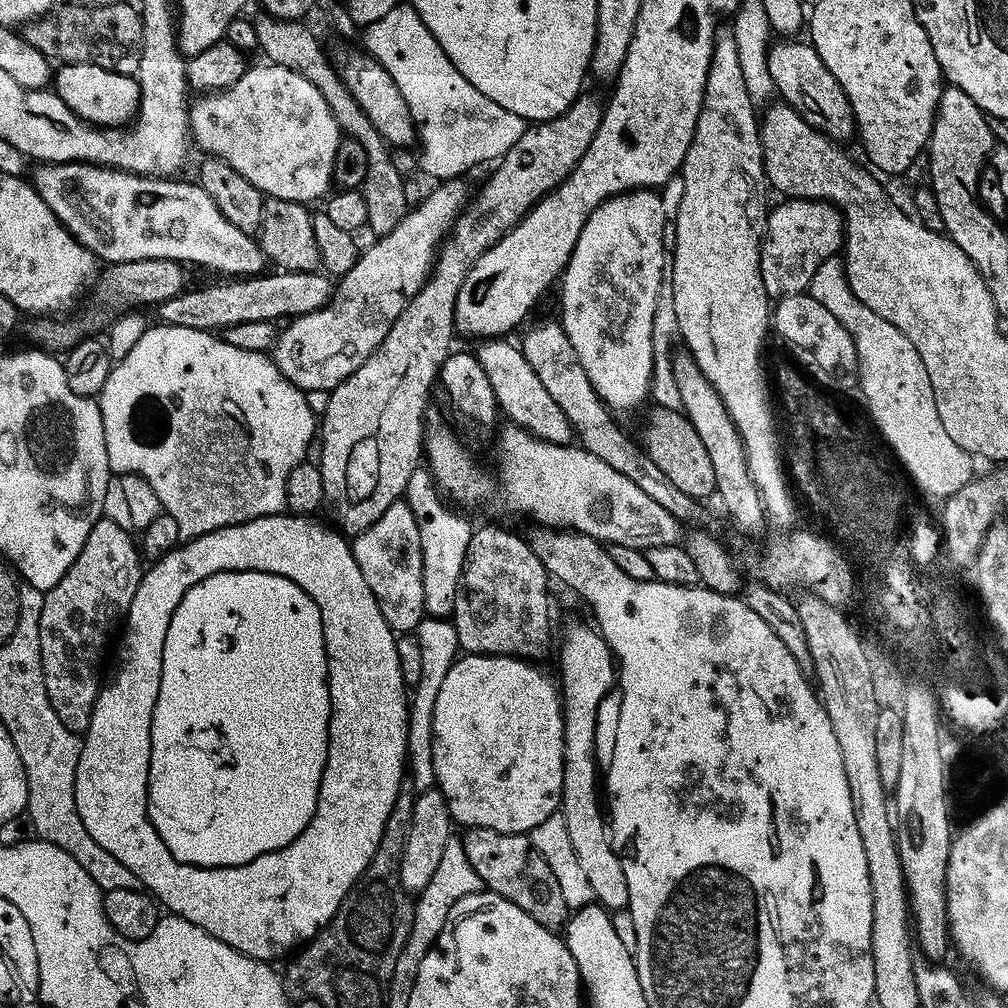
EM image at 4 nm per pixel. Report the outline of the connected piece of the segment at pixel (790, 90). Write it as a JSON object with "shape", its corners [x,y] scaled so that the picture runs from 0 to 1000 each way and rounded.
{"shape":[[[786,38],[781,42],[767,43],[762,49],[762,68],[771,92],[775,91],[777,102],[783,103],[804,125],[808,125],[815,133],[825,139],[838,141],[850,134],[849,119],[845,115],[845,106],[839,93],[819,69],[815,58],[812,58],[805,43],[793,44],[793,39]]]}

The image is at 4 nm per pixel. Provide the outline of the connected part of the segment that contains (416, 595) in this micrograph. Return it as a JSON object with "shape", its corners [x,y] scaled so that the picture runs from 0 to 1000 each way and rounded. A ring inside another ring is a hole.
{"shape":[[[404,495],[393,496],[363,526],[352,529],[348,537],[351,558],[367,581],[367,589],[379,605],[379,613],[388,621],[390,628],[409,629],[423,608],[419,589],[419,538],[417,523],[407,506]]]}

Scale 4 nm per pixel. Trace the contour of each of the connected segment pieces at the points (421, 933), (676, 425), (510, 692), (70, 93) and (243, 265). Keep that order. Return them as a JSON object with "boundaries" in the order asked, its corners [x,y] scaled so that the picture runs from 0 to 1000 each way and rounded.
{"boundaries":[[[[452,831],[444,833],[442,843],[438,843],[438,852],[431,863],[431,871],[427,871],[427,875],[423,875],[421,882],[412,890],[407,927],[399,938],[399,946],[393,955],[392,975],[404,977],[407,970],[412,969],[419,950],[425,945],[425,941],[432,938],[438,919],[445,912],[444,908],[450,895],[454,895],[460,889],[475,885],[479,881],[478,871],[474,869],[470,859],[466,859],[466,851],[462,851],[459,836]]],[[[651,405],[644,411],[637,443],[669,482],[673,482],[685,494],[698,498],[702,496],[701,492],[705,493],[710,486],[708,462],[704,459],[704,450],[700,450],[700,442],[696,442],[696,435],[692,435],[692,427],[688,427],[678,408],[670,407]]],[[[460,649],[453,653],[446,665],[442,665],[442,673],[438,673],[438,685],[435,685],[435,692],[431,696],[431,720],[429,721],[429,739],[431,740],[432,781],[437,783],[444,794],[444,807],[453,818],[460,817],[461,822],[485,821],[491,825],[511,825],[524,827],[534,815],[542,815],[542,812],[553,809],[560,789],[560,708],[558,690],[554,679],[540,667],[531,663],[531,658],[514,651],[469,651]]],[[[61,63],[54,71],[54,90],[75,115],[88,123],[104,127],[119,127],[134,116],[139,106],[139,80],[135,75],[113,73],[101,65],[88,63]]],[[[69,160],[63,163],[41,162],[40,167],[33,175],[30,175],[31,182],[34,184],[36,191],[50,204],[50,208],[58,216],[58,220],[67,231],[76,238],[85,248],[89,248],[95,253],[96,259],[104,263],[120,262],[121,260],[133,260],[141,256],[161,256],[162,258],[178,258],[184,263],[196,262],[222,272],[228,272],[230,276],[245,276],[257,273],[263,269],[262,262],[265,263],[266,257],[262,249],[258,246],[257,239],[249,232],[237,228],[230,220],[225,219],[224,214],[213,204],[208,192],[199,186],[196,181],[190,183],[187,179],[180,177],[156,177],[154,175],[137,175],[133,171],[120,171],[118,167],[105,167],[101,163],[80,163],[77,160]]]]}

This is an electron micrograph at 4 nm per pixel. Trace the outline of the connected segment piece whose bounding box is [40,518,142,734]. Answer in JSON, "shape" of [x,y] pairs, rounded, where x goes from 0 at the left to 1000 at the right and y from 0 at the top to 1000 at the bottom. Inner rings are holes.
{"shape":[[[100,514],[95,521],[89,526],[89,530],[85,534],[85,538],[81,542],[81,546],[77,550],[77,554],[73,554],[73,558],[69,562],[69,565],[62,572],[62,574],[51,583],[49,587],[44,588],[44,596],[42,597],[42,609],[40,610],[40,652],[42,653],[42,665],[44,666],[44,680],[46,681],[46,688],[50,692],[50,700],[54,700],[54,708],[58,708],[58,712],[65,720],[65,724],[76,728],[82,728],[87,725],[87,717],[91,711],[91,700],[95,697],[95,689],[99,687],[101,676],[99,676],[99,654],[103,651],[103,642],[107,639],[107,634],[111,631],[111,626],[115,623],[115,618],[122,616],[126,612],[129,605],[129,597],[133,597],[133,589],[139,580],[141,570],[141,549],[137,543],[136,537],[131,536],[132,529],[126,524],[117,522],[117,518],[109,518]]]}

